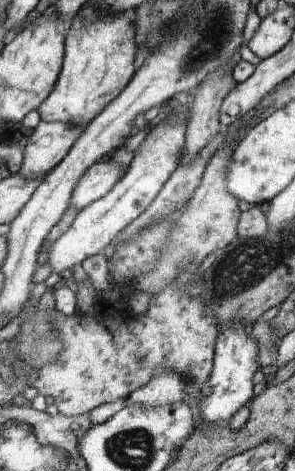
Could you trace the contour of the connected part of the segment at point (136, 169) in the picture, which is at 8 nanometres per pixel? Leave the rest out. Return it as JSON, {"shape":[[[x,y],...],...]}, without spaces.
{"shape":[[[191,100],[184,107],[173,111],[158,125],[147,131],[147,136],[134,154],[132,163],[124,178],[101,200],[87,206],[74,219],[68,230],[52,245],[45,264],[49,265],[52,277],[67,274],[86,258],[105,251],[105,246],[117,238],[122,231],[134,222],[151,206],[159,196],[171,176],[180,168],[179,154],[186,145],[189,120],[193,116]]]}

